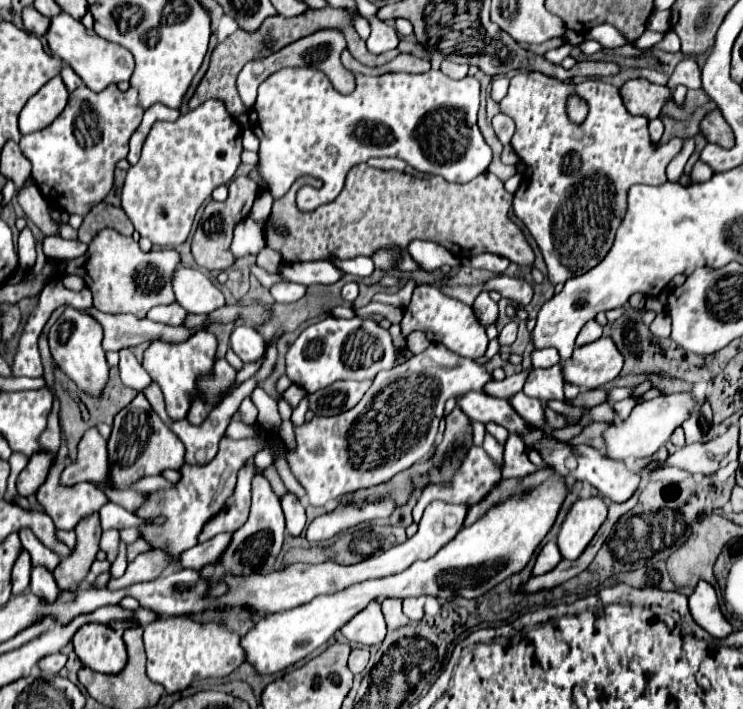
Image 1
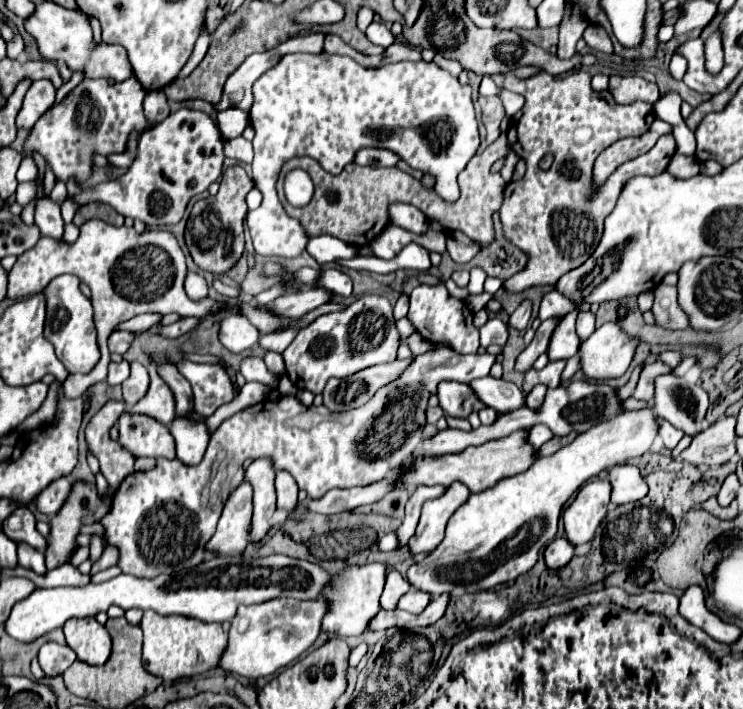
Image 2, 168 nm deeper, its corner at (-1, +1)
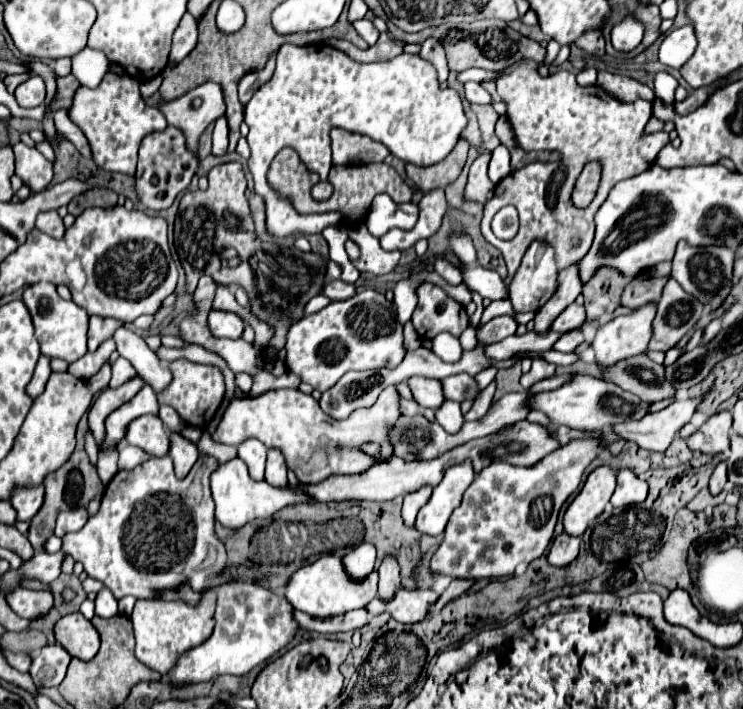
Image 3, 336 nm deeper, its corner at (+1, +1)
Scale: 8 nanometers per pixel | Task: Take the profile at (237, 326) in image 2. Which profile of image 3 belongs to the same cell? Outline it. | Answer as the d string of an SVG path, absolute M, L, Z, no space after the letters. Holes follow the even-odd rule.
M210 310L208 314L208 328L218 338L240 338L244 330L244 320L234 312L222 312L222 310Z

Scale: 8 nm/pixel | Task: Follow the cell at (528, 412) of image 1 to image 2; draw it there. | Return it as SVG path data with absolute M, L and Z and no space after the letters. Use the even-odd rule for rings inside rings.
M486 376L486 378L470 382L470 386L478 394L478 398L486 406L494 408L498 414L514 412L516 408L524 408L526 406L524 392L514 382L494 380L492 376Z

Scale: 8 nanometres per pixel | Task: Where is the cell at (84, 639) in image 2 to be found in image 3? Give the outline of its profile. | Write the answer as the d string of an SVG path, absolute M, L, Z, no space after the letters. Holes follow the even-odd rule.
M80 612L62 616L54 626L56 642L74 658L90 660L100 648L100 636Z

